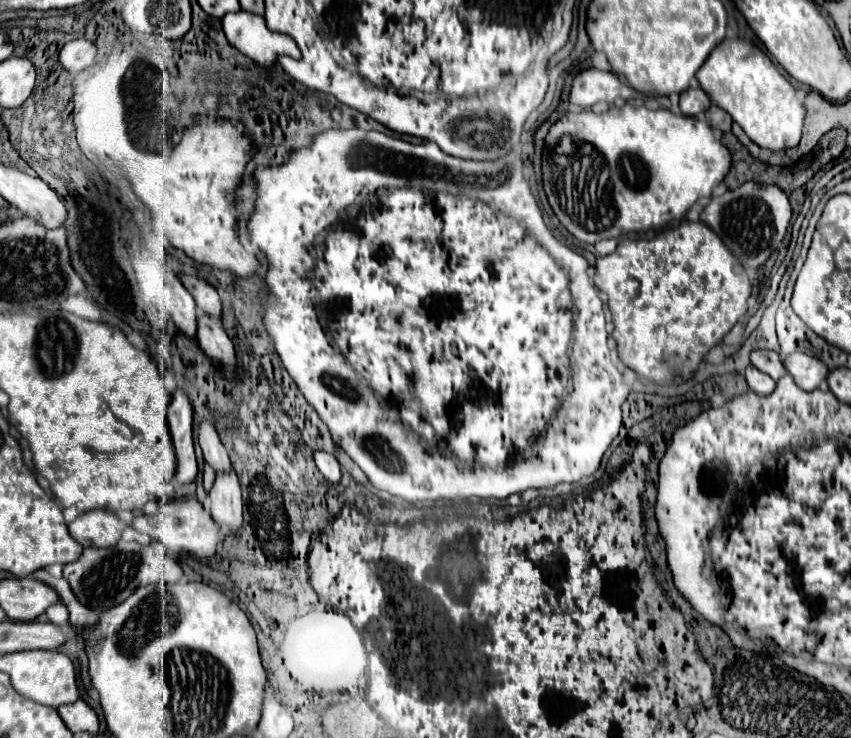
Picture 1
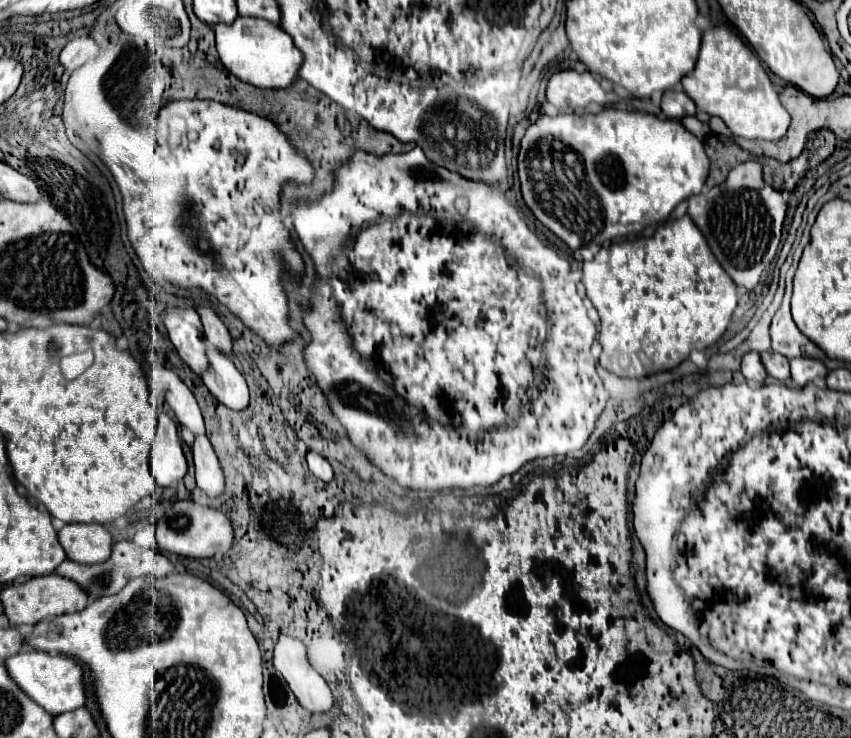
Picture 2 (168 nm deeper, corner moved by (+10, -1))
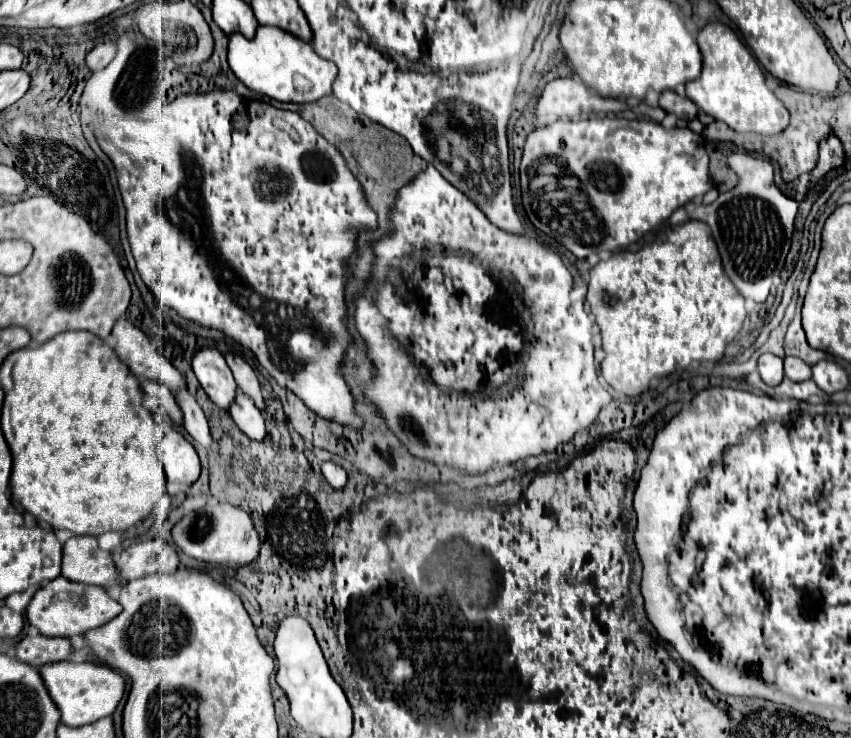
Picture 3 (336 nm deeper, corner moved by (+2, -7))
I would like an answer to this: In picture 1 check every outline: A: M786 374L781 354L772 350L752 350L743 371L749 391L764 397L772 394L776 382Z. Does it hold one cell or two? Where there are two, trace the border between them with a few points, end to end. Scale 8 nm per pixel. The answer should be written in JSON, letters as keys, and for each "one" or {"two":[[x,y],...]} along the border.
{"A":{"two":[[748,363],[765,372],[775,382]]}}

